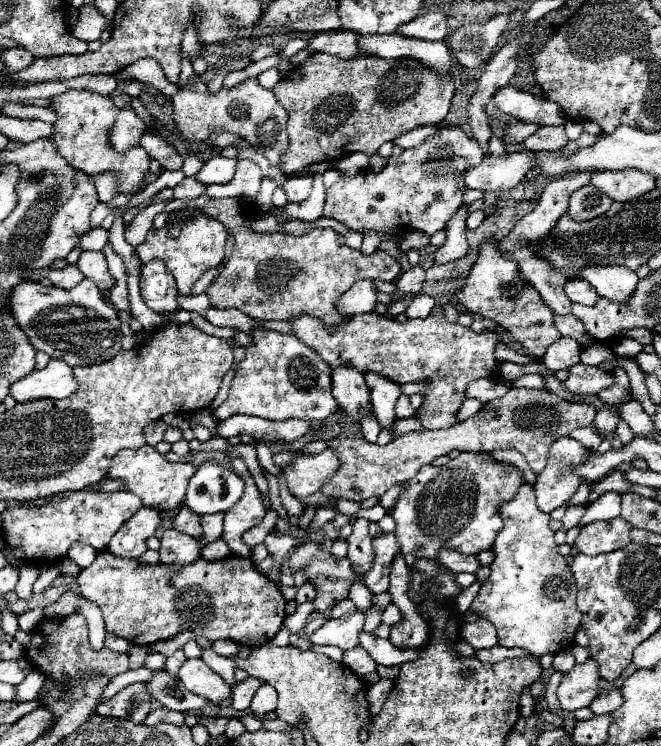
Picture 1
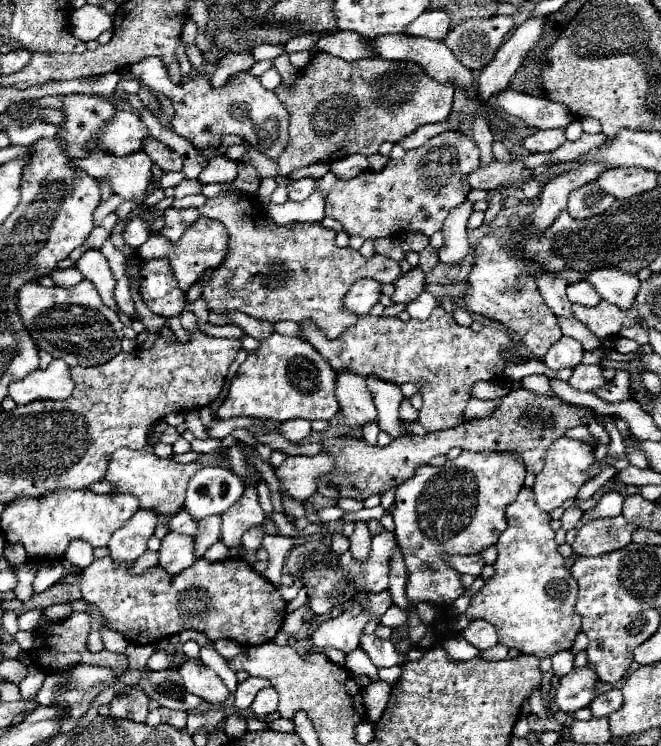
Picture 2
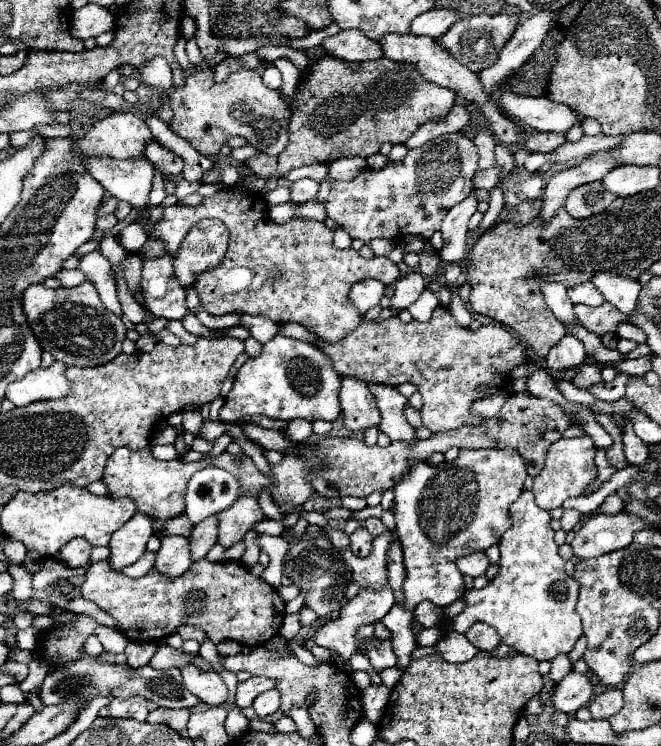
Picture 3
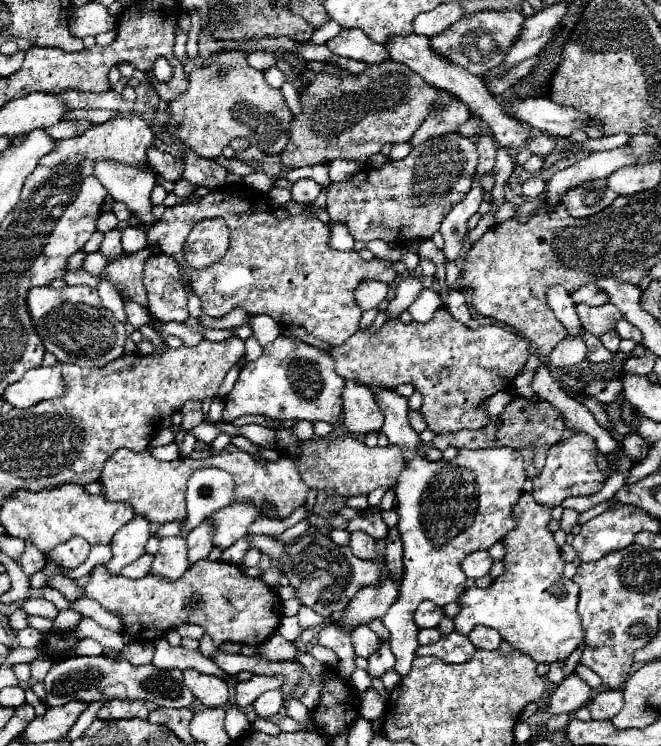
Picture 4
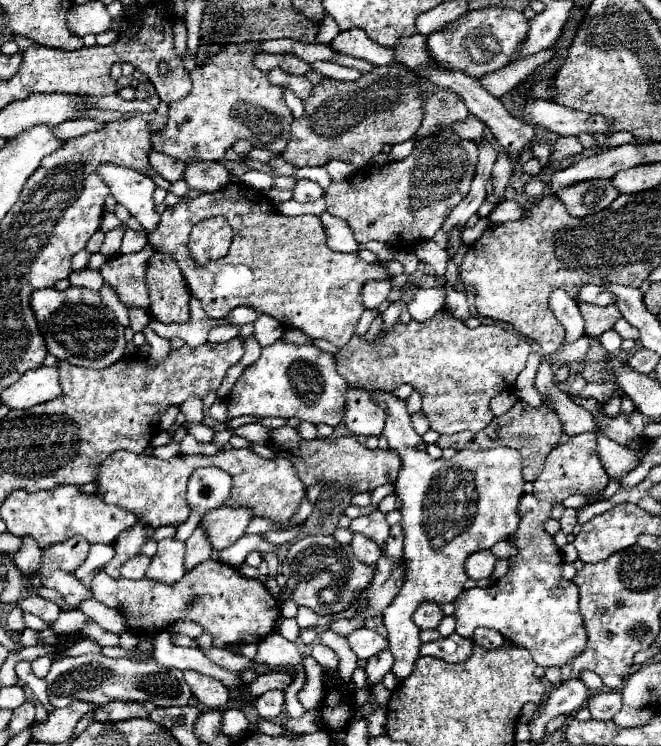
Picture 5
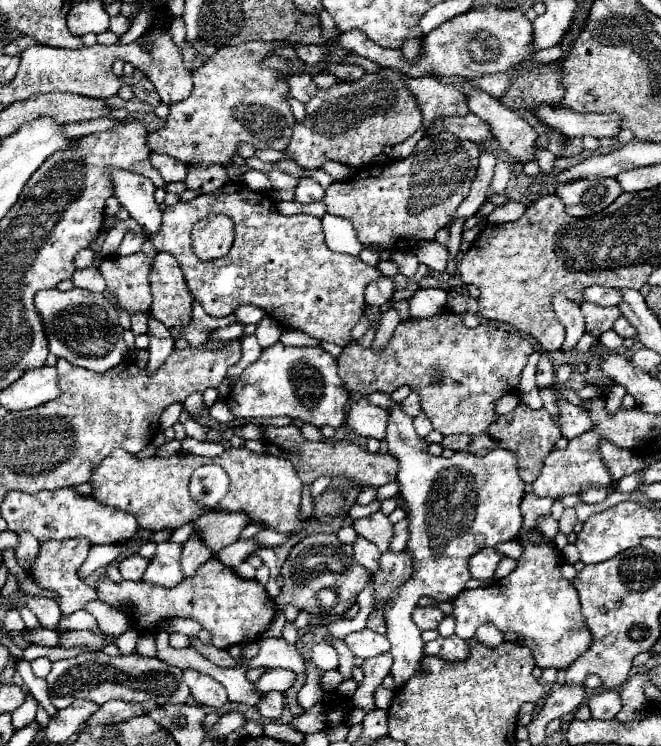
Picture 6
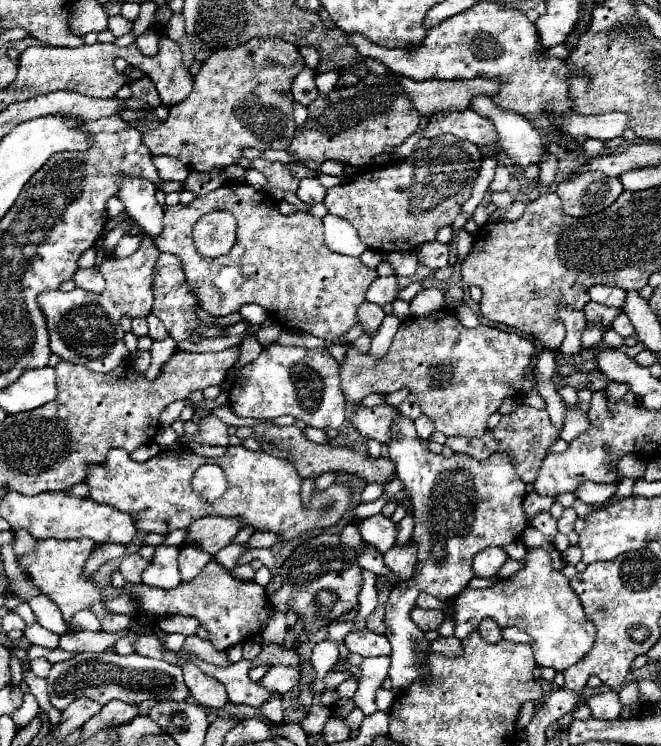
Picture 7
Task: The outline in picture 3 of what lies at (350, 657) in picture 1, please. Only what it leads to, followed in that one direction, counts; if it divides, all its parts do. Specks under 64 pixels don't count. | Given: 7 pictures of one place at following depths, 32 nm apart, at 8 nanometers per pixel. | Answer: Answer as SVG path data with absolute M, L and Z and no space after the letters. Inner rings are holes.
M356 652L350 658L350 665L353 671L366 672L372 678L372 684L374 684L374 686L382 684L382 680L380 680L379 674L372 668L367 655Z

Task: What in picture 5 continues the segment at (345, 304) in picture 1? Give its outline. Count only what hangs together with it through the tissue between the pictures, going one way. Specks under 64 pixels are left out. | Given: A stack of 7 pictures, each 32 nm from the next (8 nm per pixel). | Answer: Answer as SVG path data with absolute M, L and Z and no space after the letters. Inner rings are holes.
M372 280L368 284L364 284L364 292L362 292L362 300L366 308L378 308L390 294L392 290L392 282L390 280Z

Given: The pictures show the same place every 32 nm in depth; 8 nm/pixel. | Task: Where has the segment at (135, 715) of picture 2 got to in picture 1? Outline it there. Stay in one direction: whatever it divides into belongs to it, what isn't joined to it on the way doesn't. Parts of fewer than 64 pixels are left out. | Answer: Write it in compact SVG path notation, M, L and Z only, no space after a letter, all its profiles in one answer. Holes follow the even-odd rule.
M138 682L124 690L120 690L114 698L108 702L98 704L96 712L102 716L114 716L114 718L126 718L136 724L144 722L152 706L152 696L146 690L146 684Z

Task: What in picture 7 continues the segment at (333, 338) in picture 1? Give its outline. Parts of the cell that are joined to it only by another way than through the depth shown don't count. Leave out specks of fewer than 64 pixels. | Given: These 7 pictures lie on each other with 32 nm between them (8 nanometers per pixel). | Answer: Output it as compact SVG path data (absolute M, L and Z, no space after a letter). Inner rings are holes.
M436 312L430 318L404 320L394 336L390 352L382 360L376 360L370 354L360 354L350 346L340 368L342 392L348 404L358 404L368 394L390 394L406 388L416 394L418 406L428 418L432 418L438 432L444 432L446 436L480 438L486 432L488 418L502 406L502 402L506 398L520 396L526 372L536 364L536 354L536 346L516 332L504 332L484 324L468 330L460 324L454 312Z

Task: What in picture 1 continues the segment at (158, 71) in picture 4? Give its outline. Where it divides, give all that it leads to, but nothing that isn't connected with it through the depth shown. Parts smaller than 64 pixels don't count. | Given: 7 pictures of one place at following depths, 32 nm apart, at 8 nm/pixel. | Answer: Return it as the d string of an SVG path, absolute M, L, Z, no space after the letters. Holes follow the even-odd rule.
M144 58L116 73L118 82L139 81L151 85L174 102L174 126L188 140L206 144L208 134L212 132L232 132L244 138L250 146L262 152L274 166L278 166L280 156L288 148L286 122L288 112L278 104L272 90L266 90L258 84L256 78L248 78L234 88L220 88L220 92L210 94L206 82L196 78L192 84L184 87L169 82L158 62L154 58ZM154 72L154 74L152 74ZM129 75L132 78L129 78ZM204 100L204 102L202 102Z

